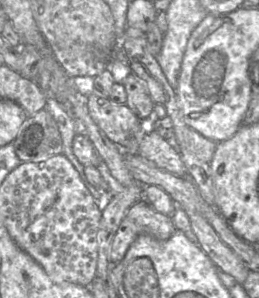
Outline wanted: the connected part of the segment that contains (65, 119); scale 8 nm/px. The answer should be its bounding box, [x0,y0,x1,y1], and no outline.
[44,97,86,179]

